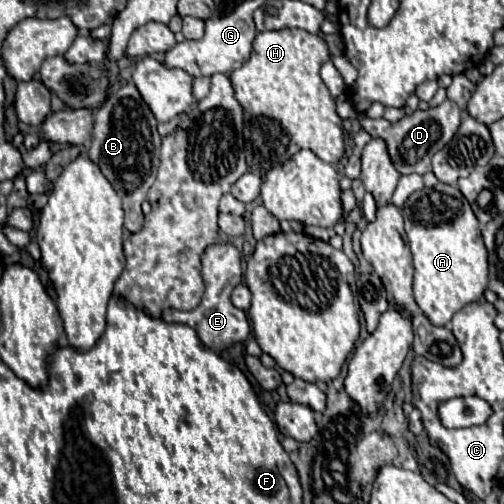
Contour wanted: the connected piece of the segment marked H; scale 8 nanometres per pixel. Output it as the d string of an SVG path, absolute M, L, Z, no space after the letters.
M280 29L280 31L258 33L254 39L250 59L240 69L230 73L236 99L244 109L246 163L254 173L256 171L262 173L290 159L300 149L310 149L316 157L332 165L342 157L344 153L342 119L336 115L336 103L318 75L320 65L326 63L328 59L330 59L330 53L322 37L306 33L304 29Z

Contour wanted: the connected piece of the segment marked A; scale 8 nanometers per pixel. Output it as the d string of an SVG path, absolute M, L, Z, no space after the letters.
M442 183L412 193L402 215L414 259L414 299L434 325L446 325L458 309L478 301L488 285L488 257L478 219L462 193Z

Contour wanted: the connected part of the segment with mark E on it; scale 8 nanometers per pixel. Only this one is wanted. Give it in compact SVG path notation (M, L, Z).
M214 243L208 245L202 255L202 281L204 281L204 297L200 305L192 311L176 311L176 309L164 309L162 319L168 323L182 323L192 327L200 341L210 347L212 351L222 351L224 347L244 341L251 332L251 326L245 311L234 307L230 303L230 293L236 285L242 281L242 263L240 253L232 243Z

